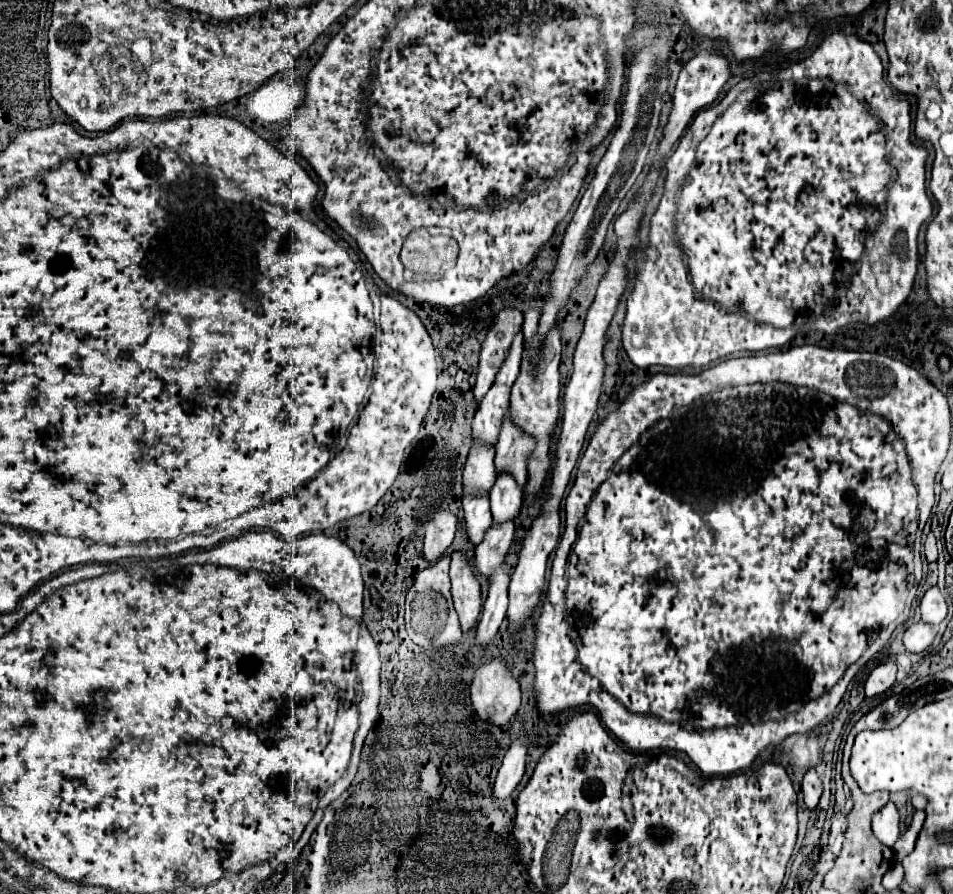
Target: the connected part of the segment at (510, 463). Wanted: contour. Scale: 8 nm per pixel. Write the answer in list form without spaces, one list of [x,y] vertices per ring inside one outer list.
[[[508,413],[496,445],[496,457],[494,457],[496,475],[508,473],[516,479],[518,487],[524,487],[528,477],[526,459],[530,453],[532,453],[532,439],[510,423],[510,413]]]

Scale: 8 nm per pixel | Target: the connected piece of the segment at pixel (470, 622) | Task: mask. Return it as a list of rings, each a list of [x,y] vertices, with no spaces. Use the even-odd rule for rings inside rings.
[[[452,553],[450,581],[452,581],[452,601],[460,617],[462,633],[468,633],[478,623],[478,615],[482,611],[482,593],[476,573],[462,553]]]

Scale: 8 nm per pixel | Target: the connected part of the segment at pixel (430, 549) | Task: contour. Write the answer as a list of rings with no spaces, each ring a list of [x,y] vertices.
[[[442,509],[434,515],[432,521],[428,521],[424,525],[426,535],[424,535],[424,559],[428,563],[434,563],[436,559],[440,559],[446,549],[452,545],[454,533],[456,533],[456,515],[452,515],[450,511]]]

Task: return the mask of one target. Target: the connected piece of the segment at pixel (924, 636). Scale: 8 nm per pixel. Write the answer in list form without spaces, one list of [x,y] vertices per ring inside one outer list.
[[[920,621],[920,623],[910,625],[904,631],[902,643],[904,643],[906,651],[910,651],[910,653],[922,653],[922,651],[926,651],[932,645],[934,635],[936,635],[934,627],[930,627],[930,625],[926,625],[926,623]]]

